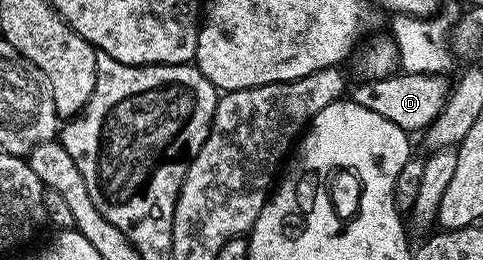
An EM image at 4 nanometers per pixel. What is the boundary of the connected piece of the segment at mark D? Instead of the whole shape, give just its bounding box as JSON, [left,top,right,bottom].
[351,71,450,135]

